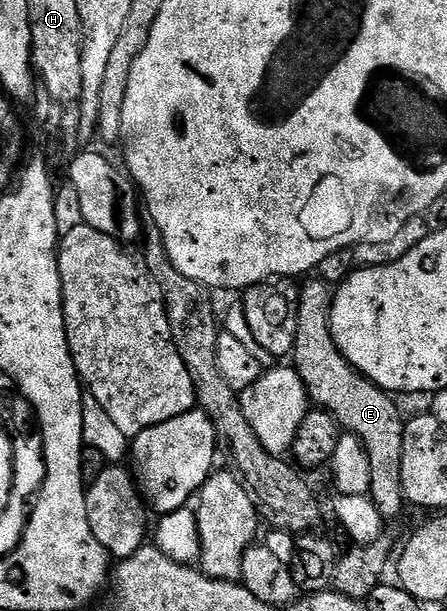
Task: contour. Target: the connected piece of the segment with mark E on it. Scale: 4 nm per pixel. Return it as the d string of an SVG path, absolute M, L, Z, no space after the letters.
M313 280L305 286L301 285L299 292L298 336L294 340L294 348L290 355L294 368L298 376L302 376L302 384L308 389L311 405L321 410L329 410L341 428L362 440L364 451L370 456L371 500L380 509L381 518L396 518L406 510L400 475L405 415L400 415L400 410L396 407L397 399L389 391L380 389L369 378L359 374L334 344L334 294L328 283Z

